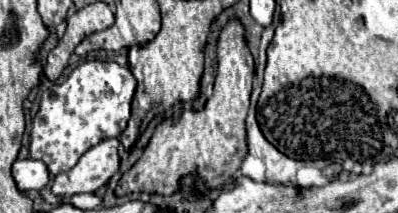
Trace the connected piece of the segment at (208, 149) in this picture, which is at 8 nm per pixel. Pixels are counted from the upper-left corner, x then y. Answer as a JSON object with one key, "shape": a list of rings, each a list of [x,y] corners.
{"shape":[[[237,21],[227,23],[217,45],[217,77],[213,97],[201,111],[183,111],[177,121],[165,119],[157,125],[141,159],[119,179],[115,195],[155,193],[173,195],[179,189],[179,179],[197,177],[195,193],[205,195],[209,189],[225,185],[247,157],[245,117],[253,83],[253,57],[245,45],[245,31]]]}

